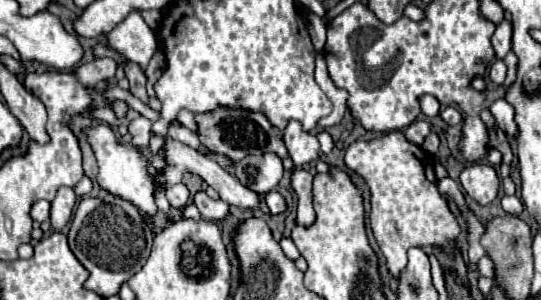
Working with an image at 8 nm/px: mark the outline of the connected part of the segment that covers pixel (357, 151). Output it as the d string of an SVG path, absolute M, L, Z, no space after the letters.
M400 130L388 132L376 140L370 142L354 142L346 150L344 164L356 172L360 178L364 178L368 190L370 190L370 228L374 232L374 238L386 258L386 266L392 276L398 276L402 268L406 266L406 250L412 246L424 246L434 244L444 248L446 252L452 252L452 242L456 240L460 228L456 222L456 216L448 210L448 204L444 196L436 188L436 176L432 168L432 156L424 152L420 146L410 144Z

